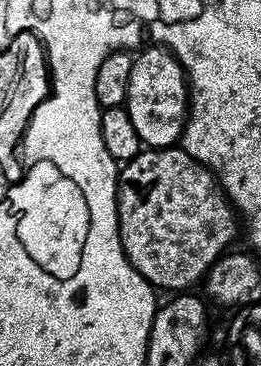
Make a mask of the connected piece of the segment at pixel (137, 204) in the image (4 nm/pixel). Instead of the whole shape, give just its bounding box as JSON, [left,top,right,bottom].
[118,145,240,292]

